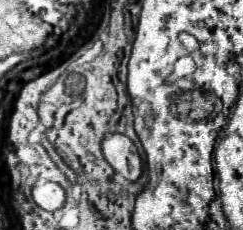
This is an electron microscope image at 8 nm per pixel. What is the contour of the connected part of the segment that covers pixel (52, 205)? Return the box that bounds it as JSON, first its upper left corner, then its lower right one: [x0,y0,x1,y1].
[31,183,65,211]

